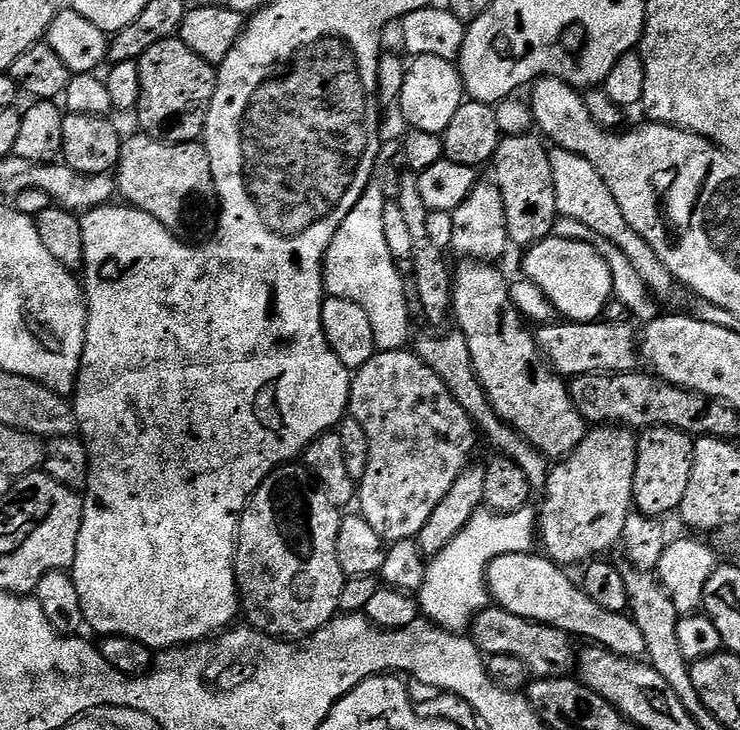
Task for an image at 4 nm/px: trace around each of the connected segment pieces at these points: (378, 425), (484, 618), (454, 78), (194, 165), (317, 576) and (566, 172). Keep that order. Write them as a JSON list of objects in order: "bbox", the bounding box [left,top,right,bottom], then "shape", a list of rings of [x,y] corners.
[{"bbox":[348,350,478,542],"shape":[[[412,350],[377,351],[370,362],[355,369],[348,412],[351,419],[356,420],[362,430],[366,430],[368,443],[366,474],[358,481],[359,515],[370,522],[370,527],[380,540],[391,542],[413,539],[420,533],[422,526],[426,526],[430,514],[434,514],[434,506],[446,498],[446,490],[454,486],[458,474],[469,467],[472,447],[478,441],[471,418],[466,410],[462,410],[462,406],[458,406],[442,378],[438,378],[438,374],[423,364]]]},{"bbox":[470,606,578,678],"shape":[[[499,606],[486,607],[472,617],[470,638],[485,657],[510,654],[514,658],[520,658],[522,662],[526,662],[529,673],[536,678],[567,677],[578,664],[578,652],[575,647],[572,649],[574,640],[568,633],[552,628],[548,624],[518,618],[518,614],[510,614]]]},{"bbox":[398,56,466,136],"shape":[[[418,56],[411,63],[404,70],[398,109],[404,115],[409,129],[426,130],[440,136],[446,130],[450,118],[454,118],[454,110],[458,110],[458,106],[466,99],[459,67],[453,61],[433,56]]]},{"bbox":[114,134,218,238],"shape":[[[137,134],[138,136],[132,136],[123,141],[120,146],[120,156],[116,159],[116,166],[114,169],[114,179],[116,181],[116,191],[122,197],[124,195],[123,203],[125,205],[142,210],[146,214],[150,214],[155,218],[157,222],[161,224],[166,230],[170,230],[173,236],[179,236],[181,238],[189,238],[195,232],[200,232],[204,227],[209,224],[213,219],[214,213],[218,208],[218,201],[216,199],[216,187],[214,186],[214,180],[212,179],[212,158],[206,154],[203,143],[200,142],[175,142],[176,144],[167,144],[164,138],[156,139],[152,136],[145,134]]]},{"bbox":[236,463,346,642],"shape":[[[299,463],[280,465],[260,483],[241,512],[236,531],[236,590],[242,616],[257,632],[295,642],[336,619],[346,579],[342,566],[338,566],[336,549],[341,519],[341,509],[330,502],[326,490]]]},{"bbox":[548,147,682,305],"shape":[[[553,147],[548,157],[550,170],[554,174],[557,213],[582,222],[582,226],[588,226],[590,230],[594,230],[594,234],[602,234],[602,238],[606,238],[630,260],[630,266],[634,266],[638,278],[642,278],[642,282],[657,301],[665,305],[674,303],[679,298],[680,292],[682,293],[681,285],[672,279],[666,266],[662,266],[658,254],[650,250],[650,246],[634,230],[634,226],[630,226],[630,222],[622,218],[622,210],[618,210],[618,202],[614,202],[614,194],[610,194],[610,186],[602,182],[602,174],[598,174],[598,170],[594,170],[594,166],[586,158],[561,148]]]}]

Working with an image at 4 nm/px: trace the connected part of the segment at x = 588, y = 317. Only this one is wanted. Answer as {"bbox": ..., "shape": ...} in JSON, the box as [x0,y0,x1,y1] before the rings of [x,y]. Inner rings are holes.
{"bbox":[523,235,612,323],"shape":[[[552,235],[525,252],[523,275],[555,306],[563,319],[571,323],[595,323],[603,315],[612,298],[612,279],[605,260],[588,243]]]}

